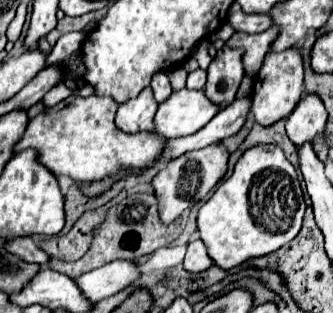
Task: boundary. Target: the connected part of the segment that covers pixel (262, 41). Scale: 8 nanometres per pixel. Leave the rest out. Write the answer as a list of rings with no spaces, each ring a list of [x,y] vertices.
[[[272,25],[268,31],[264,33],[256,33],[256,35],[244,35],[244,33],[234,33],[228,41],[226,47],[240,47],[244,49],[244,71],[246,75],[254,77],[256,71],[260,71],[260,63],[264,61],[264,55],[268,53],[270,43],[276,39],[278,35],[278,27]]]

